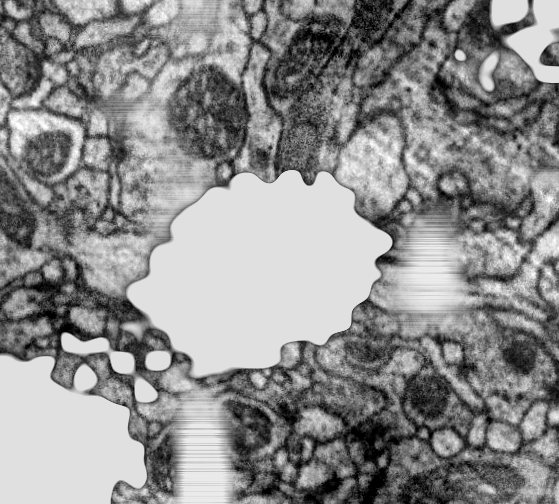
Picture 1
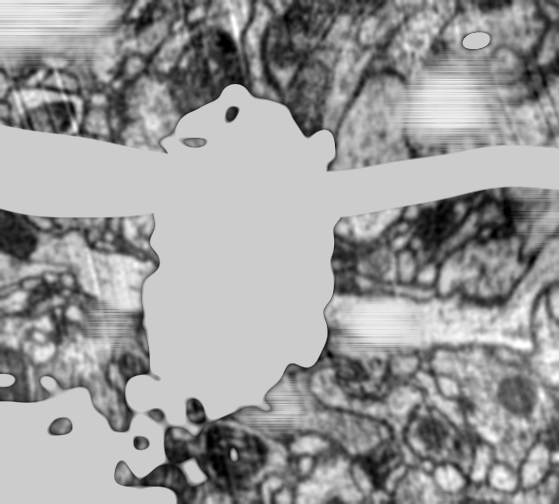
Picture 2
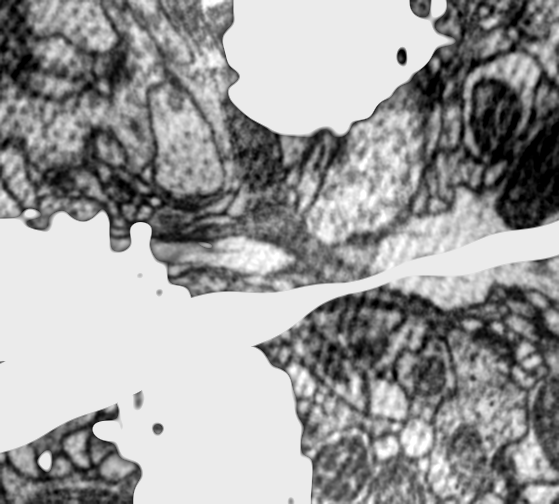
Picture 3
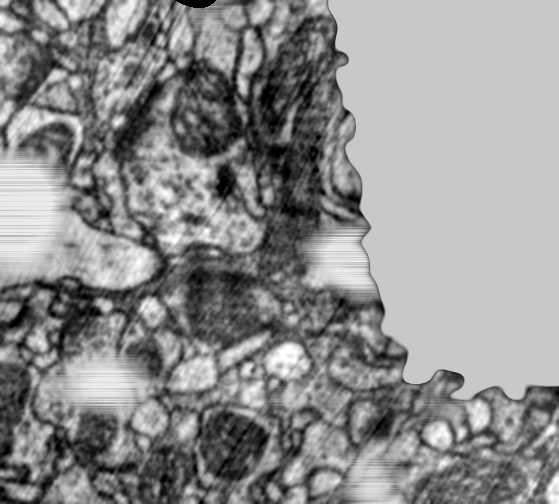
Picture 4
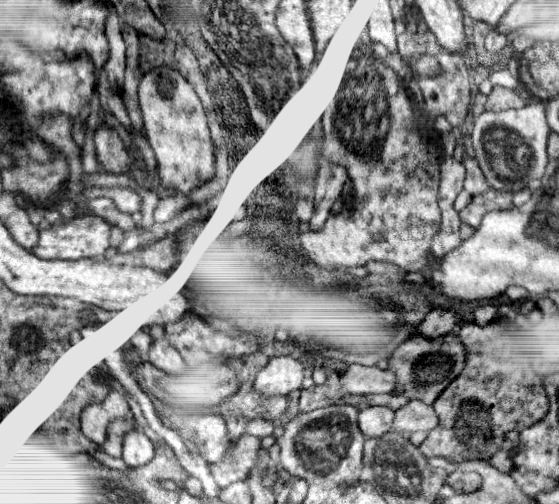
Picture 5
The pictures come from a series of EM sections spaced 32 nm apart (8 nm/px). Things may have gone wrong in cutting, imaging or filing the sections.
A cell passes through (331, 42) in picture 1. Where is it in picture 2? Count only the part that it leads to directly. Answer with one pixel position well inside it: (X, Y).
(304, 8)

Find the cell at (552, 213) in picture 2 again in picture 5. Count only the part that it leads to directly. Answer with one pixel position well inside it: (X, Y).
(13, 217)

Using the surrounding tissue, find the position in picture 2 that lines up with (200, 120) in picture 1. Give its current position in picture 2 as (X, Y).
(202, 90)

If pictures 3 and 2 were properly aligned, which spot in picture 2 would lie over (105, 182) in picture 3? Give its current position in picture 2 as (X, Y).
(460, 214)

